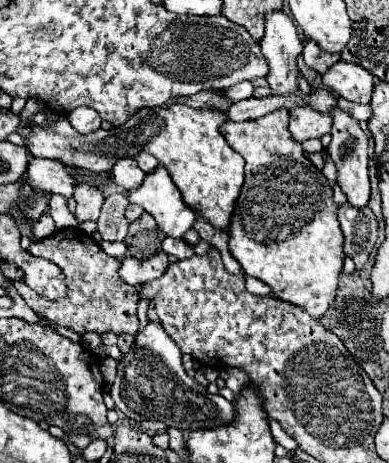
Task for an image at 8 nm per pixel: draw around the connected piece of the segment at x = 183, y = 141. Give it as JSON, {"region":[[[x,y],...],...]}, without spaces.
{"region":[[[169,104],[169,106],[155,106],[155,108],[141,108],[137,110],[133,116],[129,116],[129,120],[121,126],[121,128],[111,128],[107,130],[97,130],[93,134],[81,136],[67,120],[65,114],[61,114],[61,118],[57,120],[57,124],[43,124],[43,126],[35,126],[33,130],[19,132],[21,136],[27,138],[27,148],[35,158],[49,158],[49,160],[59,160],[67,166],[83,166],[95,172],[107,172],[113,168],[113,164],[121,158],[133,158],[137,156],[141,150],[153,154],[159,164],[163,164],[173,182],[177,184],[177,188],[183,194],[183,200],[201,216],[205,216],[213,226],[227,230],[229,226],[229,218],[235,206],[235,200],[239,196],[241,184],[243,184],[243,168],[245,168],[245,160],[227,144],[227,140],[223,138],[223,134],[219,132],[219,126],[225,124],[229,118],[223,110],[217,108],[189,108],[185,104]]]}

